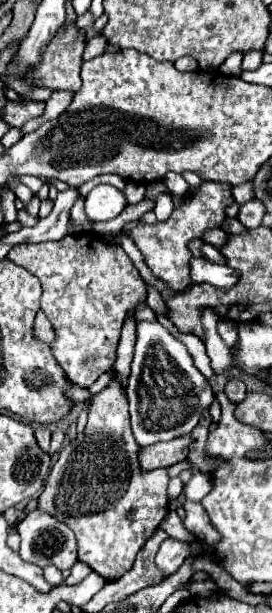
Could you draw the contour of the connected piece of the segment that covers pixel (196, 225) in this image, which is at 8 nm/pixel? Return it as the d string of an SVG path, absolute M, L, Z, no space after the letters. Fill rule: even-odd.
M203 182L195 192L187 194L179 206L175 206L169 220L157 224L131 222L125 226L131 232L131 238L135 240L137 248L141 250L147 266L153 270L153 274L159 280L165 280L171 286L171 290L181 292L191 284L191 272L189 272L191 250L187 248L187 244L195 238L203 238L207 230L223 226L227 218L225 208L235 202L231 188L233 188L231 184L223 184L223 182Z

